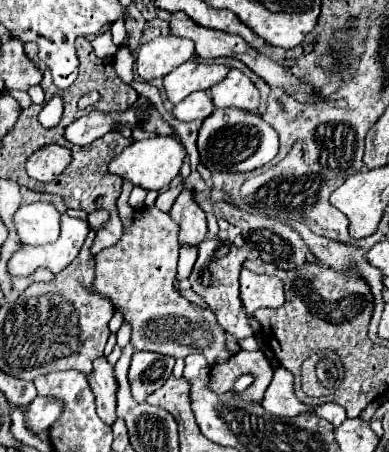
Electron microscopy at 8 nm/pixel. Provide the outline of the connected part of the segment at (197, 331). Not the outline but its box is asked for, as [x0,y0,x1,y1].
[94,180,232,366]

